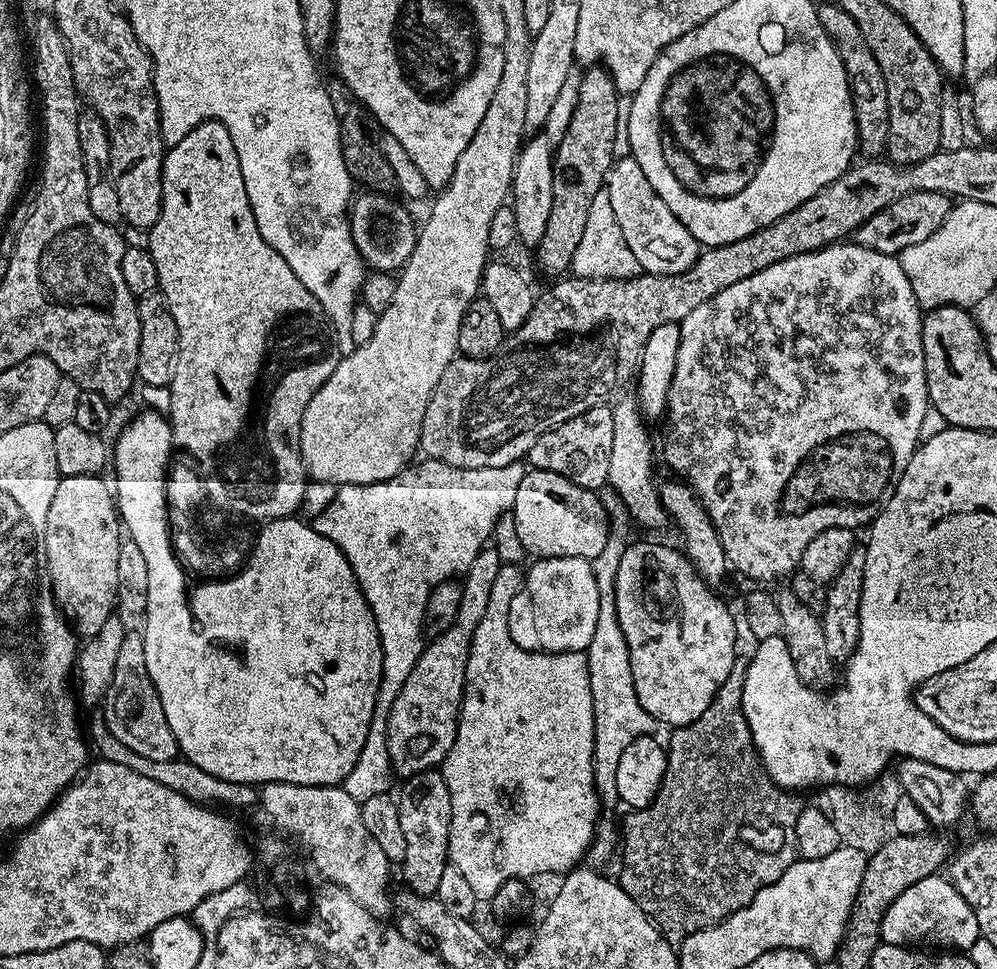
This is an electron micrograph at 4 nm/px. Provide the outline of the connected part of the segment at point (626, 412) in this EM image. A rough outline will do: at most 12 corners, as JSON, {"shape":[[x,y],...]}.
{"shape":[[639,407],[612,408],[607,483],[639,527],[670,517],[652,481],[652,440]]}

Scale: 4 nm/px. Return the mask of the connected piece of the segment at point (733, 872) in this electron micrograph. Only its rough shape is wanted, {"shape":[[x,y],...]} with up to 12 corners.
{"shape":[[736,659],[671,729],[618,883],[676,946],[798,859]]}

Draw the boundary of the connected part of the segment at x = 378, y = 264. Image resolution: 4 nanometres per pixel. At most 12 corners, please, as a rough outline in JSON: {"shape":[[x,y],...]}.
{"shape":[[391,195],[350,205],[354,246],[372,272],[404,267],[418,235]]}

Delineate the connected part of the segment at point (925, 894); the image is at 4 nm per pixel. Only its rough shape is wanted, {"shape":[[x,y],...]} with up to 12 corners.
{"shape":[[943,875],[919,877],[887,908],[888,945],[966,952],[981,939]]}

